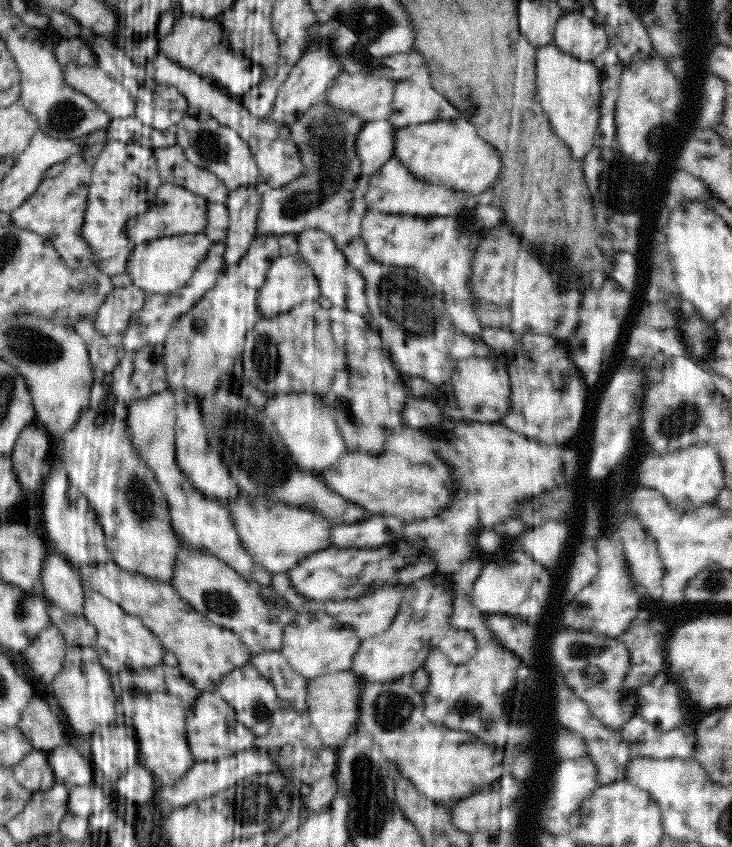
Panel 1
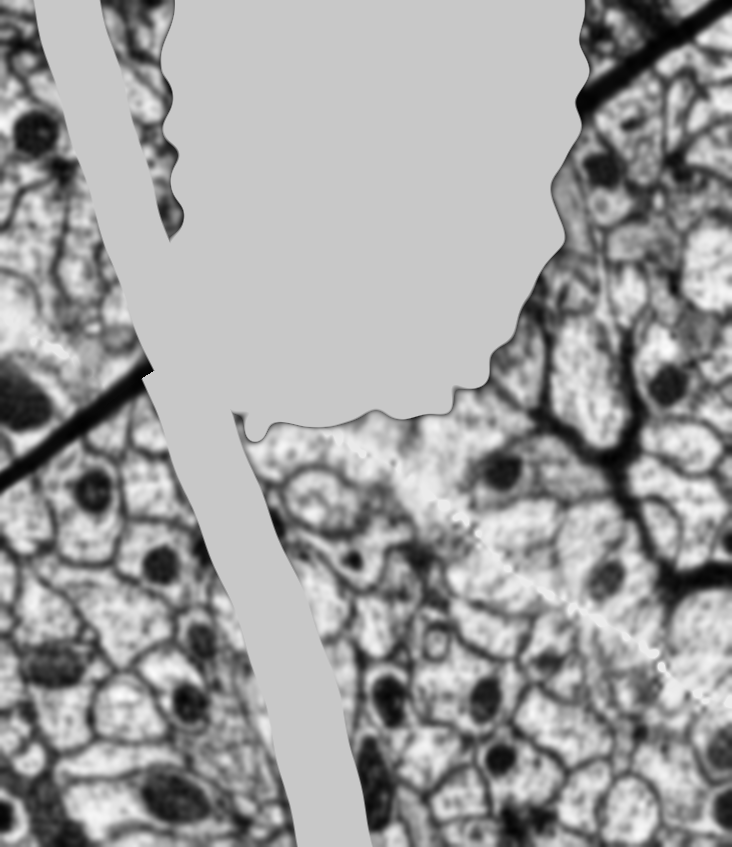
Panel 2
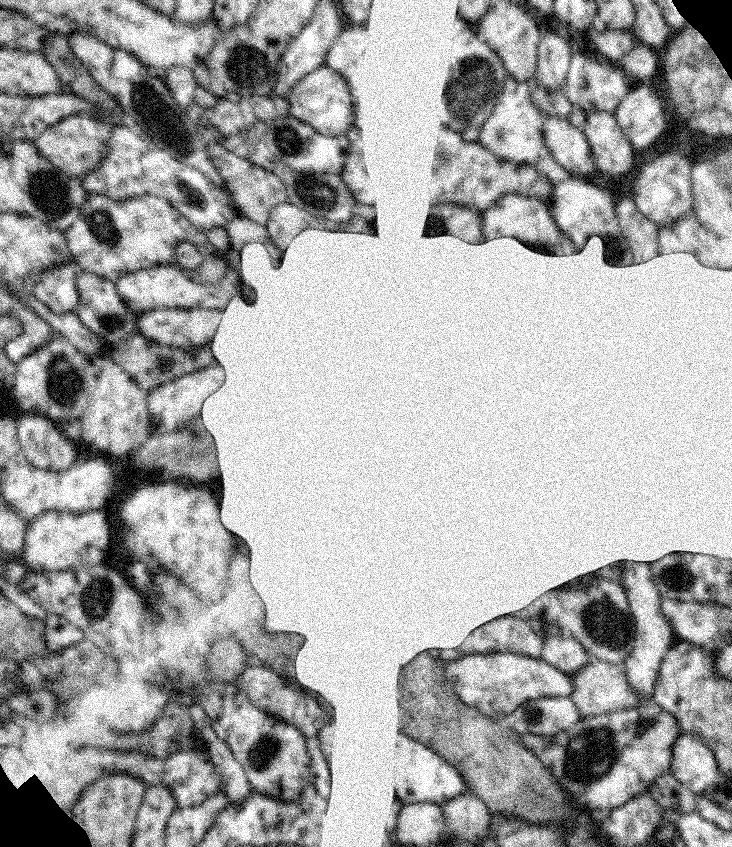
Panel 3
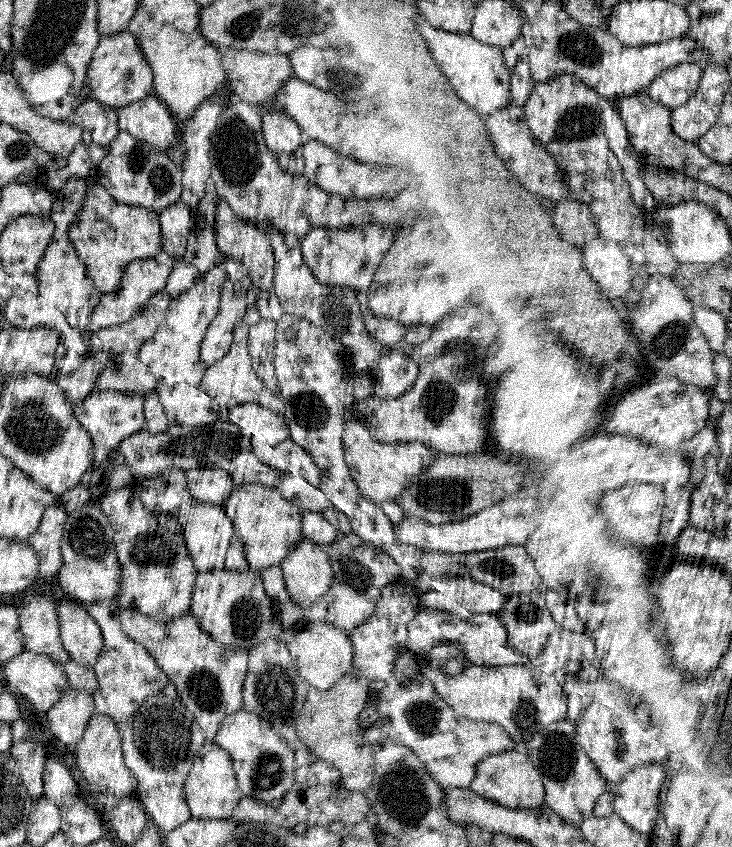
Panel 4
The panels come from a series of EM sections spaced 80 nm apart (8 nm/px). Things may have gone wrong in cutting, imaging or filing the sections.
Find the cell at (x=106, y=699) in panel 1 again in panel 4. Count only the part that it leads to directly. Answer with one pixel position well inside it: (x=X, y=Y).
(x=100, y=755)

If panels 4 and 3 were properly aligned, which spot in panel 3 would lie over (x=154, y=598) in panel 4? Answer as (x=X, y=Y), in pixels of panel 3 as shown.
(x=518, y=209)

